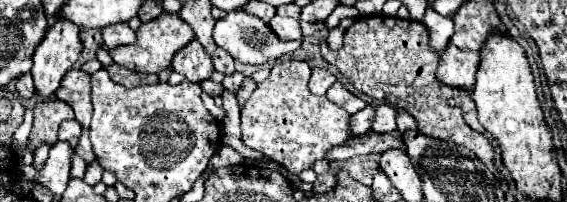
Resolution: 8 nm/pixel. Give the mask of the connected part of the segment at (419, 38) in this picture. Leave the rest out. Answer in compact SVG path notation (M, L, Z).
M356 17L354 25L346 29L344 33L344 49L342 51L330 51L326 47L326 41L320 41L322 57L340 69L348 81L362 91L364 95L370 95L378 101L388 101L390 105L408 111L416 123L420 133L434 137L434 139L448 139L456 141L458 145L468 147L476 153L480 161L492 169L492 173L498 177L498 169L494 165L494 149L490 141L480 135L478 131L470 129L468 123L462 117L460 107L452 107L450 99L454 97L454 89L448 85L442 85L436 79L436 63L438 55L430 47L430 35L428 29L410 19L398 19L398 17Z

